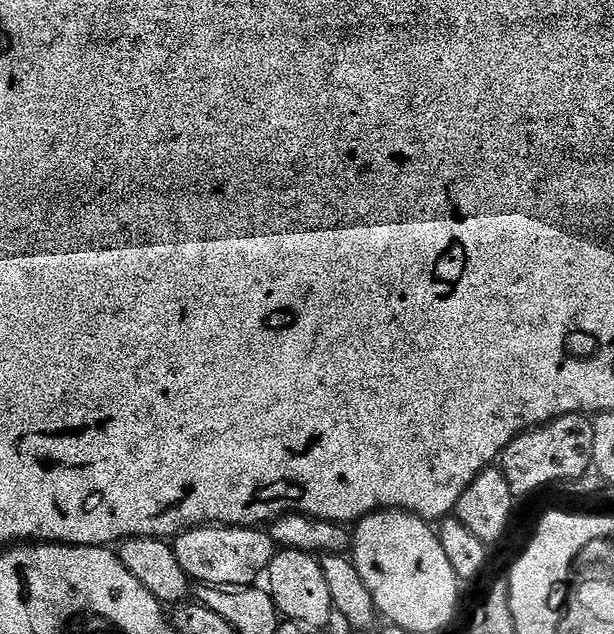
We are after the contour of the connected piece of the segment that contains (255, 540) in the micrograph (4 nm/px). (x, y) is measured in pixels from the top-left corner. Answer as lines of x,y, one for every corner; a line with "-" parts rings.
201,526
175,537
176,557
189,581
200,586
227,586
239,590
257,583
278,551
267,531
259,527

